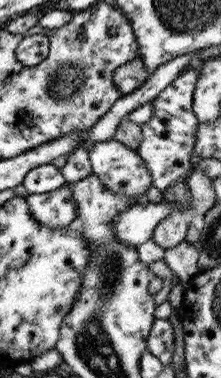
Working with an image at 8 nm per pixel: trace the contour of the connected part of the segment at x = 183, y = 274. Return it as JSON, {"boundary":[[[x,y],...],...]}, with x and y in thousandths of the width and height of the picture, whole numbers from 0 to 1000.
{"boundary":[[[842,638],[742,661],[738,688],[769,709],[769,717],[805,741],[837,749],[846,738],[887,728],[896,709],[896,664],[882,648]]]}

